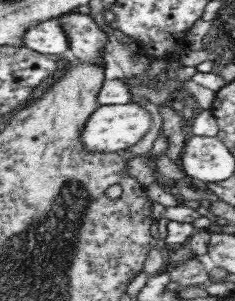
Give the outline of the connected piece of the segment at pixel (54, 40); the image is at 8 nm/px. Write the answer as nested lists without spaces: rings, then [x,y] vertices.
[[[51,18],[22,32],[22,46],[41,54],[61,54],[68,48],[68,40],[59,26],[58,18]]]

